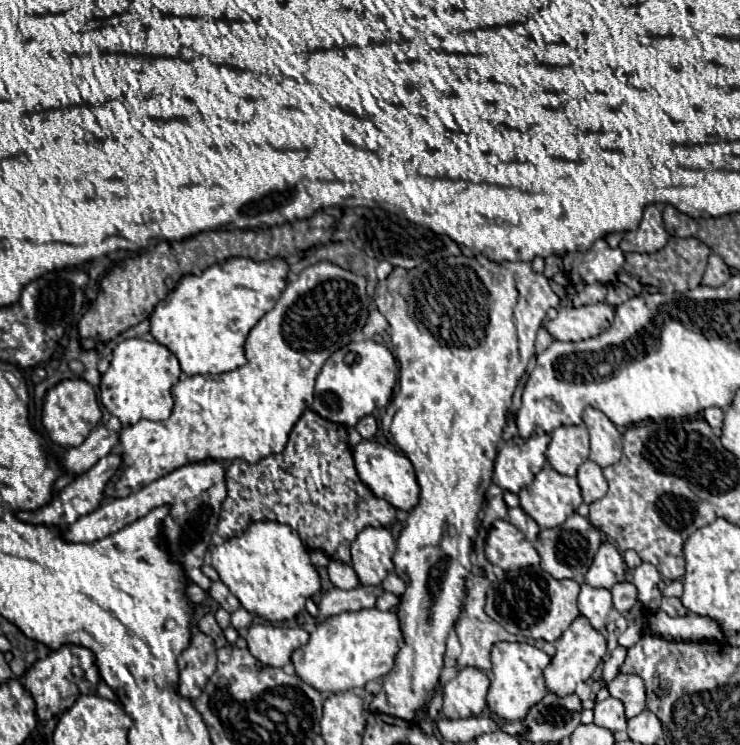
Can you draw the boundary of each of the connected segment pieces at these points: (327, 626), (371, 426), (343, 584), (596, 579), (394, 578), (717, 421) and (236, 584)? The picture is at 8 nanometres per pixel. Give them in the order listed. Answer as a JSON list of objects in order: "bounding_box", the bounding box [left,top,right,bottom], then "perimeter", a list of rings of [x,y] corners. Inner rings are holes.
[{"bounding_box":[293,611,403,691],"perimeter":[[[347,611],[317,625],[309,643],[293,653],[293,667],[301,681],[317,691],[349,691],[385,677],[393,669],[401,643],[403,635],[395,611]]]},{"bounding_box":[355,415,377,439],"perimeter":[[[367,415],[367,417],[363,417],[363,419],[357,423],[355,429],[359,431],[359,435],[361,435],[363,439],[373,439],[373,435],[377,433],[377,423],[375,423],[375,419],[373,419],[371,415]]]},{"bounding_box":[327,561,359,589],"perimeter":[[[329,561],[327,571],[329,571],[329,579],[335,587],[341,587],[341,589],[359,587],[359,579],[349,565],[343,565],[341,561]]]},{"bounding_box":[585,541,625,591],"perimeter":[[[605,541],[593,559],[585,581],[591,587],[611,591],[617,583],[621,583],[621,579],[625,579],[625,561],[619,555],[617,547]]]},{"bounding_box":[381,573,405,597],"perimeter":[[[389,573],[387,579],[381,583],[381,587],[383,587],[385,591],[391,591],[391,593],[395,593],[397,597],[401,597],[401,591],[405,591],[405,581],[403,581],[397,573]]]},{"bounding_box":[703,407,723,433],"perimeter":[[[709,407],[709,409],[703,411],[703,417],[705,417],[705,421],[711,425],[711,429],[715,429],[717,433],[721,431],[721,427],[723,427],[723,411],[721,411],[721,409]]]},{"bounding_box":[211,521,321,621],"perimeter":[[[275,521],[251,523],[241,537],[213,547],[211,565],[241,605],[265,621],[293,621],[305,613],[307,599],[321,591],[321,577],[311,565],[309,553],[297,531]]]}]

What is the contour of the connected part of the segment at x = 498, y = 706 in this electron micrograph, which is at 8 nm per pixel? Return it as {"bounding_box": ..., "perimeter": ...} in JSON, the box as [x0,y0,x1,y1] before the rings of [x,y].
{"bounding_box":[487,643,551,721],"perimeter":[[[495,643],[491,651],[491,663],[493,663],[493,681],[487,693],[487,705],[489,709],[505,721],[523,721],[525,715],[533,705],[537,705],[545,695],[545,679],[543,679],[543,669],[549,665],[551,657],[529,645],[529,643]]]}

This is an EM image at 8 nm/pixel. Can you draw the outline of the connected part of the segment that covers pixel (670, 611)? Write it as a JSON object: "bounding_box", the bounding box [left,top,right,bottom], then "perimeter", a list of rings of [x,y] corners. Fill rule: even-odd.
{"bounding_box":[659,597,691,617],"perimeter":[[[663,597],[659,609],[665,611],[667,615],[673,615],[673,617],[677,617],[677,615],[689,615],[689,613],[691,613],[691,611],[681,603],[679,597]]]}

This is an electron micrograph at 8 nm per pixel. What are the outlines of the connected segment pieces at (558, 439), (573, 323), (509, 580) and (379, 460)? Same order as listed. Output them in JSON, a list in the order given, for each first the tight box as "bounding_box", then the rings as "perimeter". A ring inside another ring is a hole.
[{"bounding_box":[547,425,589,475],"perimeter":[[[585,425],[557,427],[551,433],[547,461],[563,475],[575,475],[577,467],[589,459],[589,435]]]},{"bounding_box":[545,303,613,341],"perimeter":[[[607,303],[561,307],[557,317],[547,321],[545,329],[559,341],[581,341],[603,333],[613,321],[613,307]]]},{"bounding_box":[485,569,579,643],"perimeter":[[[519,569],[509,571],[503,577],[499,577],[491,589],[487,591],[487,603],[485,613],[501,623],[509,633],[543,639],[549,643],[555,643],[569,625],[579,617],[577,609],[577,595],[579,595],[579,583],[573,579],[557,581],[543,569]]]},{"bounding_box":[353,441,419,511],"perimeter":[[[361,441],[353,447],[353,459],[361,481],[373,491],[373,495],[389,501],[395,509],[401,511],[411,511],[419,503],[419,485],[417,485],[415,469],[405,455],[387,449],[377,441]]]}]

